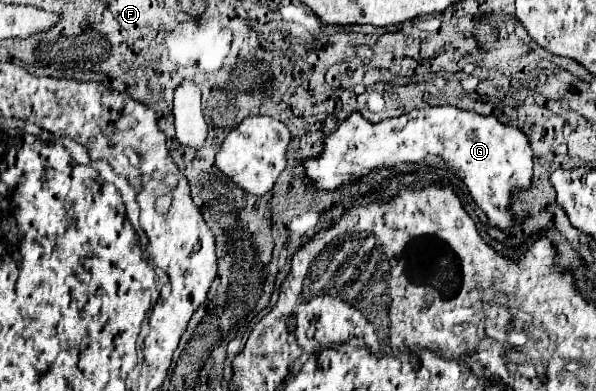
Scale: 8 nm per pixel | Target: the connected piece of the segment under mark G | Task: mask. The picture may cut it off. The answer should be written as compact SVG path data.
M428 106L422 110L412 110L408 114L372 124L360 112L352 112L344 122L336 124L336 128L324 136L322 154L302 160L302 166L304 166L304 180L316 182L318 190L334 192L360 182L364 176L380 168L394 168L398 164L424 164L424 166L436 168L440 162L444 162L450 170L456 170L458 178L466 184L478 208L482 208L484 214L488 216L490 226L512 236L514 232L512 228L522 226L526 222L524 218L520 220L512 214L510 204L512 204L514 190L526 192L532 188L532 166L534 166L532 148L530 148L528 136L520 128L502 124L494 116L482 116L482 114L466 112L454 106Z

